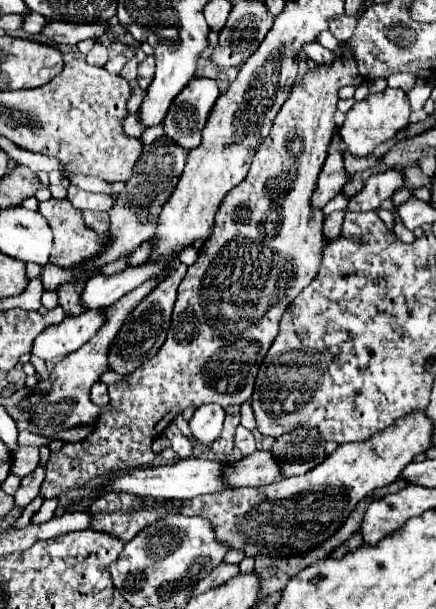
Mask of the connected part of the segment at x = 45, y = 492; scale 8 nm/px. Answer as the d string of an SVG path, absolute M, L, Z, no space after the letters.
M340 43L334 53L336 61L332 67L320 65L318 69L310 69L310 73L294 85L290 97L274 119L270 135L254 153L248 177L222 201L216 213L214 233L206 239L196 263L188 267L188 273L180 283L170 331L158 355L146 361L138 371L124 375L120 383L108 385L108 405L112 411L102 409L102 415L96 419L92 433L82 443L66 443L58 451L50 453L46 479L40 489L42 499L60 497L66 491L86 485L90 479L112 471L138 469L154 463L156 453L152 453L152 441L162 435L164 429L186 407L198 407L204 403L230 407L242 405L252 397L258 369L278 335L280 317L296 299L296 295L306 285L310 285L318 273L322 249L326 245L322 239L324 215L320 209L314 211L310 207L310 197L314 193L320 167L328 155L328 143L336 129L334 113L338 103L338 89L350 83L354 87L362 83L362 79L356 79L358 69L350 49Z

